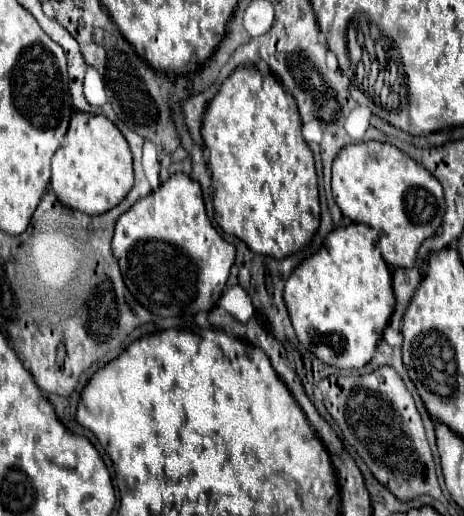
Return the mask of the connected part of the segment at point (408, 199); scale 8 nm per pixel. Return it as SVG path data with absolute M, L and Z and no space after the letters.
M390 143L346 145L332 165L332 195L350 221L378 229L382 257L392 267L412 267L420 243L442 225L442 185L420 163Z

